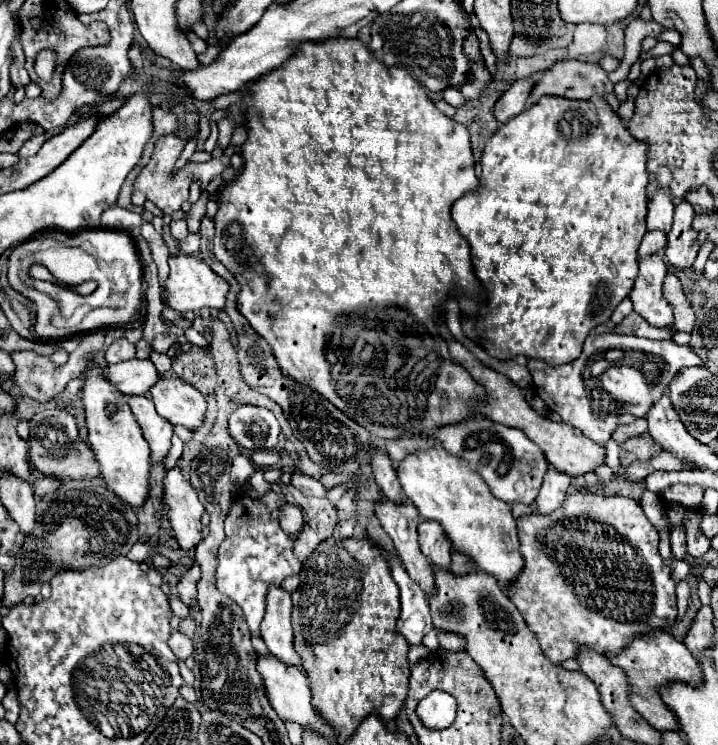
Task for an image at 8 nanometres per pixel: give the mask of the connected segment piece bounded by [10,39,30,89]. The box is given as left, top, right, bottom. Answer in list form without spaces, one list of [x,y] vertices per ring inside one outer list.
[[[16,39],[14,45],[12,45],[12,51],[14,51],[14,65],[10,69],[10,81],[12,81],[12,87],[18,89],[18,87],[26,87],[30,83],[28,79],[28,73],[24,69],[24,53],[22,53],[22,47],[20,47],[20,41]]]

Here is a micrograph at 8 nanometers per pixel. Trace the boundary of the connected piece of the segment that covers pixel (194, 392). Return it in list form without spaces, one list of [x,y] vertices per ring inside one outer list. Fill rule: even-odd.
[[[160,379],[150,393],[158,415],[168,419],[172,425],[182,425],[194,431],[204,423],[208,403],[204,395],[190,383],[182,379]]]

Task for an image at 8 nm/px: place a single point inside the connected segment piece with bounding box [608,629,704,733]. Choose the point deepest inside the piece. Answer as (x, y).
(657, 659)

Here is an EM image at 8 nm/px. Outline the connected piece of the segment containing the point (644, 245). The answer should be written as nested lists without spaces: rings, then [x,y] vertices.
[[[650,231],[642,239],[638,255],[644,257],[644,255],[650,255],[650,253],[658,253],[664,247],[666,247],[666,235],[662,231]]]

